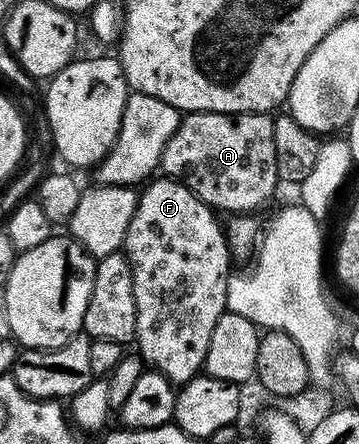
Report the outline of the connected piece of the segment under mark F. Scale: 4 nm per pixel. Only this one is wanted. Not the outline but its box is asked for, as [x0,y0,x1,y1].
[124,176,232,384]

